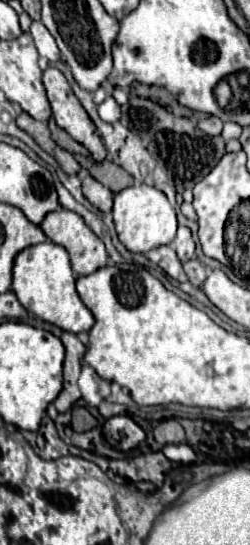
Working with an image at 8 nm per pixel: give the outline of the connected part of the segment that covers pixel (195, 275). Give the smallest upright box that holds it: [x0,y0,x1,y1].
[183,258,207,286]

